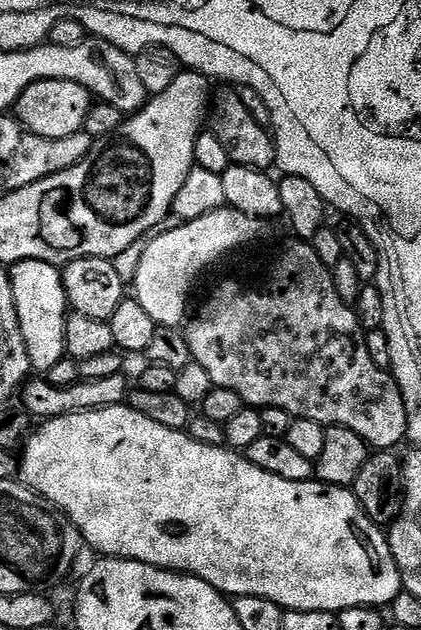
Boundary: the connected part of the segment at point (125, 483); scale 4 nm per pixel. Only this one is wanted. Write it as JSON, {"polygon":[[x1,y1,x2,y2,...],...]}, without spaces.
{"polygon":[[131,405,104,407,98,411,80,411,74,415,64,415,58,419,47,419,33,436,26,438,23,450,19,455,19,479,25,486,40,493,44,499,72,521,81,538,90,547,105,557,117,561,146,563,154,569,175,571,201,580,202,584,214,587,218,593,229,597,250,595,251,597,267,597,275,601,286,611,331,611,340,613,352,607,375,607,378,609,392,604,393,599,403,590,401,571,397,567,395,557,389,548,386,532,378,524,367,517,365,510,359,505,352,490,348,487,336,487,320,481,283,481,283,477,275,477,275,473,267,473,228,446,212,447,195,441,185,431,167,429,167,425,158,425,151,417,143,417]]}

